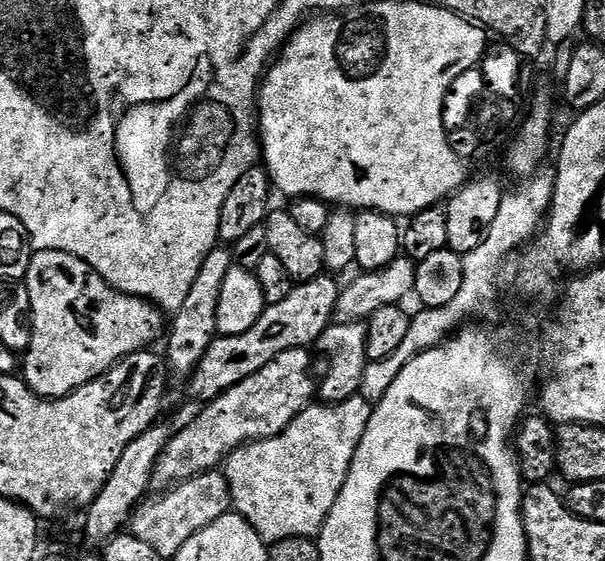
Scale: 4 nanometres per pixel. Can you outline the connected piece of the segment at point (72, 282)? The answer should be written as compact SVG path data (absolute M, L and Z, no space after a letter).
M35 251L28 259L26 285L32 309L32 339L22 358L22 377L40 398L61 398L82 388L121 358L151 347L151 342L165 333L166 318L157 307L115 290L70 252Z

